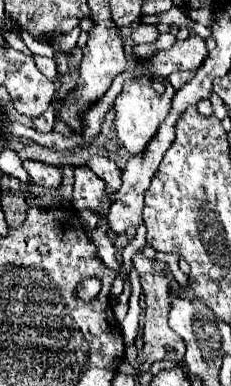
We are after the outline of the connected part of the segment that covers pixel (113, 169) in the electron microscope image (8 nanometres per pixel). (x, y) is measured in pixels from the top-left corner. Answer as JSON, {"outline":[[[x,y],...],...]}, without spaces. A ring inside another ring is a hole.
{"outline":[[[91,156],[85,162],[103,182],[105,182],[105,192],[107,196],[113,196],[119,186],[121,186],[121,170],[117,168],[117,164],[105,156]]]}

